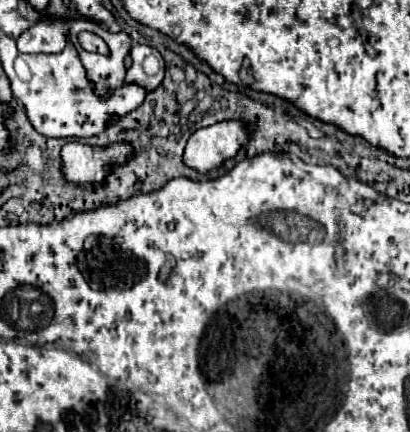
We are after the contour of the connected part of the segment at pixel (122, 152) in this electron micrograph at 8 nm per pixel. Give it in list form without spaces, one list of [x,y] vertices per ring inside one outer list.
[[[67,142],[61,150],[61,174],[69,184],[101,188],[113,166],[127,164],[135,150],[127,142],[95,148],[91,144]]]

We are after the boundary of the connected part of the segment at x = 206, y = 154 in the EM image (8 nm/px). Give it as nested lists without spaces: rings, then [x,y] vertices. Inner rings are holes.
[[[223,120],[211,126],[199,128],[187,140],[183,152],[183,164],[207,174],[221,168],[225,160],[235,158],[241,146],[251,140],[251,130],[241,120]]]

